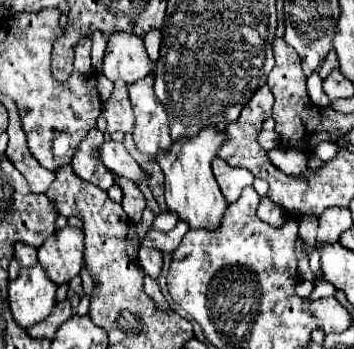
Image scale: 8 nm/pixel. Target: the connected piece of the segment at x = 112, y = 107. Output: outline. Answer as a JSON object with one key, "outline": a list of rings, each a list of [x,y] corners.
{"outline":[[[115,82],[113,94],[107,102],[103,102],[103,116],[107,118],[107,132],[115,130],[127,130],[131,132],[135,128],[135,114],[131,110],[131,100],[127,94],[125,82]]]}

